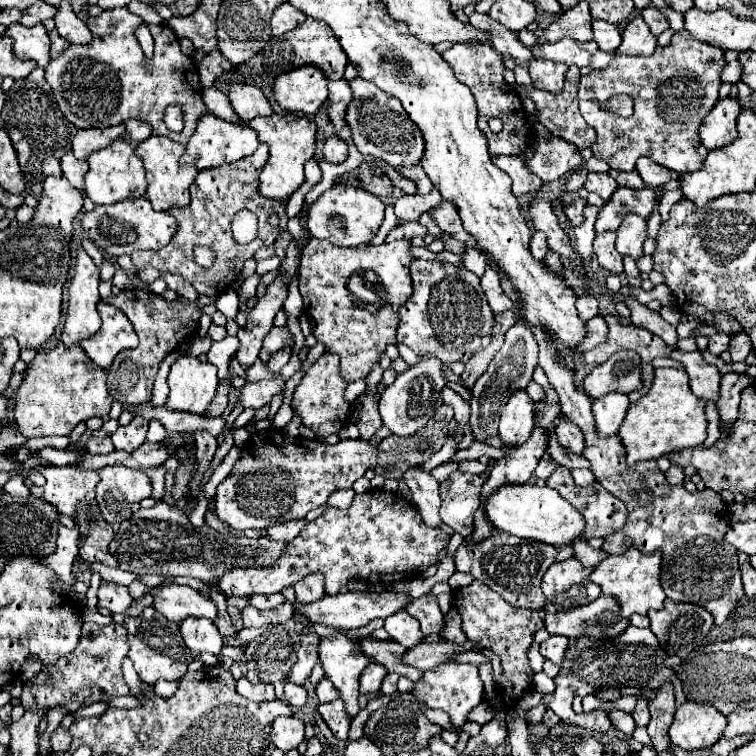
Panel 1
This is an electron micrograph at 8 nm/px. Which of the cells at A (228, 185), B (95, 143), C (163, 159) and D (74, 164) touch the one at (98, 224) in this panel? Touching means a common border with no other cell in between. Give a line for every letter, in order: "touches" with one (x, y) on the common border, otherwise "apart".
A: touches (170, 239)
B: apart
C: touches (152, 206)
D: apart

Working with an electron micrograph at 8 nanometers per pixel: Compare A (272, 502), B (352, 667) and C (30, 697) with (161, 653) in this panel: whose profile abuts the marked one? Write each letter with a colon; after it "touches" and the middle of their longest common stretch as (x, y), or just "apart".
A: apart
B: apart
C: touches (126, 638)

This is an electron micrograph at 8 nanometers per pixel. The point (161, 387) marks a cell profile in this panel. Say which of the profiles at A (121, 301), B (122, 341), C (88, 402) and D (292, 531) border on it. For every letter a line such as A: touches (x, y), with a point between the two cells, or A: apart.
A: touches (156, 374)
B: apart
C: apart
D: apart

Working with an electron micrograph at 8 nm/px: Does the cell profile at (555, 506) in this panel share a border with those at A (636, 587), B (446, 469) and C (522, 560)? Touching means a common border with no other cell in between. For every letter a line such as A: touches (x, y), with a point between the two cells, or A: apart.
A: touches (600, 562)
B: apart
C: touches (536, 541)

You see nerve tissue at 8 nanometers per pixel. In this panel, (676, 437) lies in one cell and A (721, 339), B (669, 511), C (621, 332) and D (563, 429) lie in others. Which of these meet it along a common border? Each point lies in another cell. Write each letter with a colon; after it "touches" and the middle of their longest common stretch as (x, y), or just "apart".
A: apart
B: touches (625, 457)
C: touches (648, 389)
D: apart

